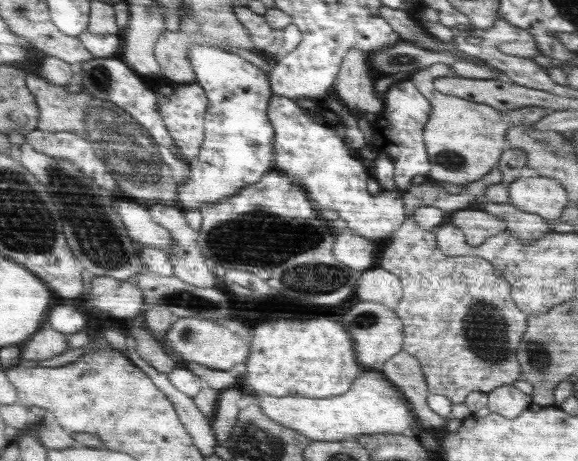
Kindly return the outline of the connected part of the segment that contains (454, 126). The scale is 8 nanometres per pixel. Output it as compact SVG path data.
M447 64L431 65L412 74L411 81L432 105L424 130L427 153L431 161L430 181L447 181L463 185L487 175L495 161L503 153L503 135L507 125L501 121L501 111L486 103L475 103L454 95L445 95L434 88L433 80L438 77L456 76Z

